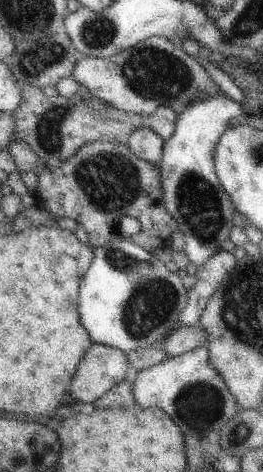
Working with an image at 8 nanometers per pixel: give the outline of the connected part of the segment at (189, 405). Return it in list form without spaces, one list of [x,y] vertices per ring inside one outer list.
[[[207,346],[197,347],[176,357],[168,357],[135,375],[132,391],[136,404],[144,409],[163,409],[181,428],[183,436],[201,440],[211,432],[220,432],[223,425],[239,410],[238,402],[222,374],[211,366]]]

